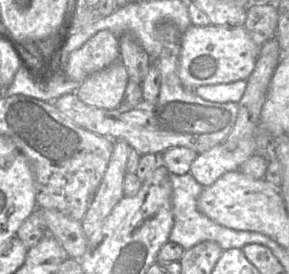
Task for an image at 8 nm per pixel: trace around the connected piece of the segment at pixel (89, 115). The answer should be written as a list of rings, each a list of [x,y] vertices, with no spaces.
[[[173,21],[156,25],[156,39],[161,43],[159,56],[152,61],[161,75],[160,93],[156,102],[140,101],[137,105],[119,105],[108,110],[89,106],[75,93],[65,94],[53,103],[78,126],[112,140],[124,140],[141,155],[160,155],[172,147],[187,147],[202,153],[221,144],[230,133],[238,115],[238,103],[205,100],[193,89],[184,86],[178,74],[182,32]]]

